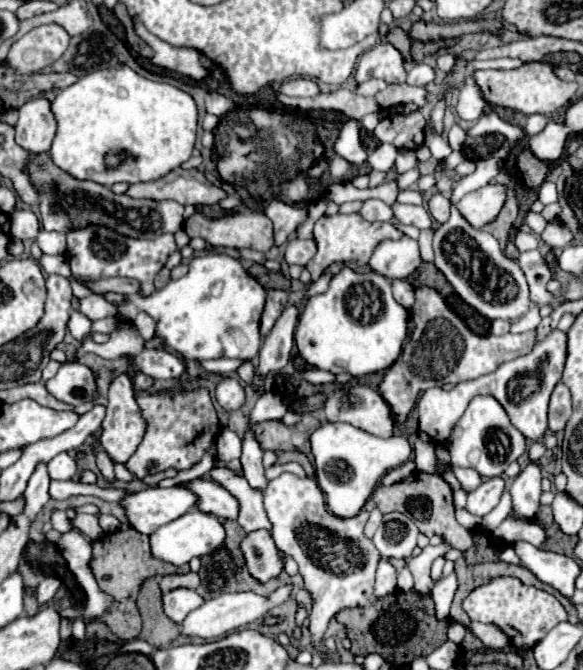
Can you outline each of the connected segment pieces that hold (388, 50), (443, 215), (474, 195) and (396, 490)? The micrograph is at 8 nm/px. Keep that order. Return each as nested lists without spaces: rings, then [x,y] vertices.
[[[378,43],[370,51],[362,53],[360,63],[356,67],[356,81],[362,83],[366,79],[378,77],[386,83],[404,83],[406,71],[402,67],[402,55],[390,43]]]
[[[434,193],[428,201],[428,207],[430,207],[430,215],[440,225],[446,223],[446,219],[450,217],[450,201],[442,193]]]
[[[490,183],[478,191],[468,193],[462,197],[456,207],[462,213],[462,217],[476,229],[482,229],[484,225],[492,223],[498,215],[500,209],[506,203],[508,189],[502,183]]]
[[[414,471],[410,477],[394,483],[390,487],[380,485],[374,491],[372,497],[374,497],[374,501],[376,501],[376,505],[378,505],[378,509],[382,513],[398,511],[398,513],[404,513],[406,517],[410,517],[416,523],[416,527],[418,527],[418,531],[422,535],[426,535],[426,537],[440,535],[446,545],[450,545],[452,549],[458,549],[462,553],[466,553],[470,549],[470,545],[472,545],[472,531],[464,529],[454,519],[452,489],[450,489],[450,485],[440,475],[430,475],[430,473],[424,473],[424,471]]]

